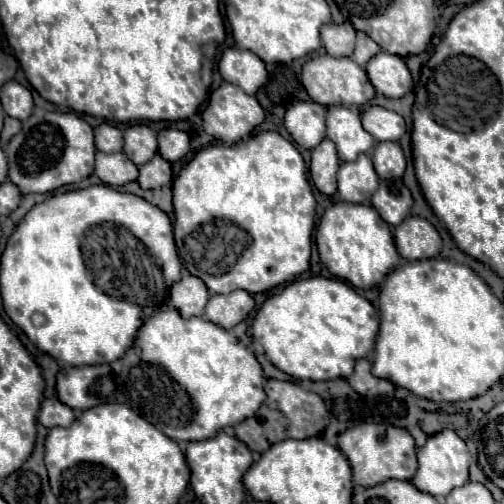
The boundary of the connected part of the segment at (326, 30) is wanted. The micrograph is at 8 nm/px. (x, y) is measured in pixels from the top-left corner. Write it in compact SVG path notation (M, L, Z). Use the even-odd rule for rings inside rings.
M325 23L321 27L321 41L333 57L351 57L355 47L355 29L351 23Z

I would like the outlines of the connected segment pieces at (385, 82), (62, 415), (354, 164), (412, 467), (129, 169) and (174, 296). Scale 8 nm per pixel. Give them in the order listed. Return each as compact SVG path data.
M379 51L375 57L371 57L367 63L367 77L377 93L383 93L385 97L403 97L414 87L405 59L385 51Z
M51 397L51 399L45 399L41 403L41 409L39 409L39 423L45 425L45 427L67 427L75 421L75 413L71 407L63 405L57 397Z
M359 155L355 161L343 161L339 167L339 197L351 203L369 203L379 185L379 177L369 155Z
M359 423L339 435L339 449L349 459L353 481L363 487L379 485L387 479L413 479L417 471L417 447L407 429L389 423Z
M101 153L95 155L95 173L107 185L125 185L137 179L137 165L125 153Z
M185 273L181 281L177 281L171 287L171 303L175 305L175 309L179 309L179 313L183 313L183 317L203 315L207 301L209 301L207 285L191 273Z

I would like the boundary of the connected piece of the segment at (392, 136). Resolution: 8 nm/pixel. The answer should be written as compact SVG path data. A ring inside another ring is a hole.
M371 105L361 113L363 127L375 137L375 141L399 141L405 133L405 121L399 113L379 105Z

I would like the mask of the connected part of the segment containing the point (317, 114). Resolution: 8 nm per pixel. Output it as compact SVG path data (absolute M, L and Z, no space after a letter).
M299 101L285 113L285 127L297 145L313 149L325 137L325 113L327 109L315 101Z

